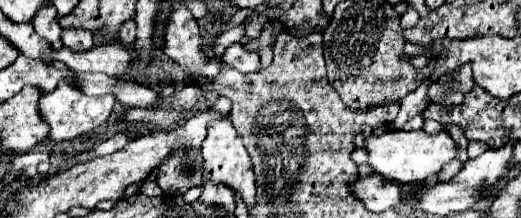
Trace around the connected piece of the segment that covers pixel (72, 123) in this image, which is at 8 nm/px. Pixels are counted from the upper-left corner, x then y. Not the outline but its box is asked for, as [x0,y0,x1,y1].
[40,76,114,144]

